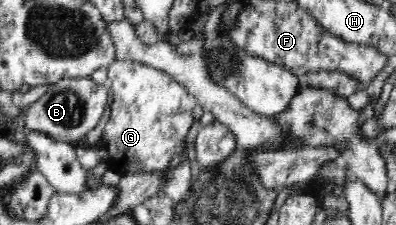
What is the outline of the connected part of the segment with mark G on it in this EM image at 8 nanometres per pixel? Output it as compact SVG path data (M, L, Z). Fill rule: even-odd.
M116 59L107 66L107 70L107 85L112 88L113 96L110 118L104 124L102 139L103 148L109 153L107 167L121 176L173 170L174 176L165 178L165 186L161 190L177 203L188 201L191 169L186 135L195 122L195 96L172 75L138 61ZM176 159L180 162L172 166L175 169L166 169Z

